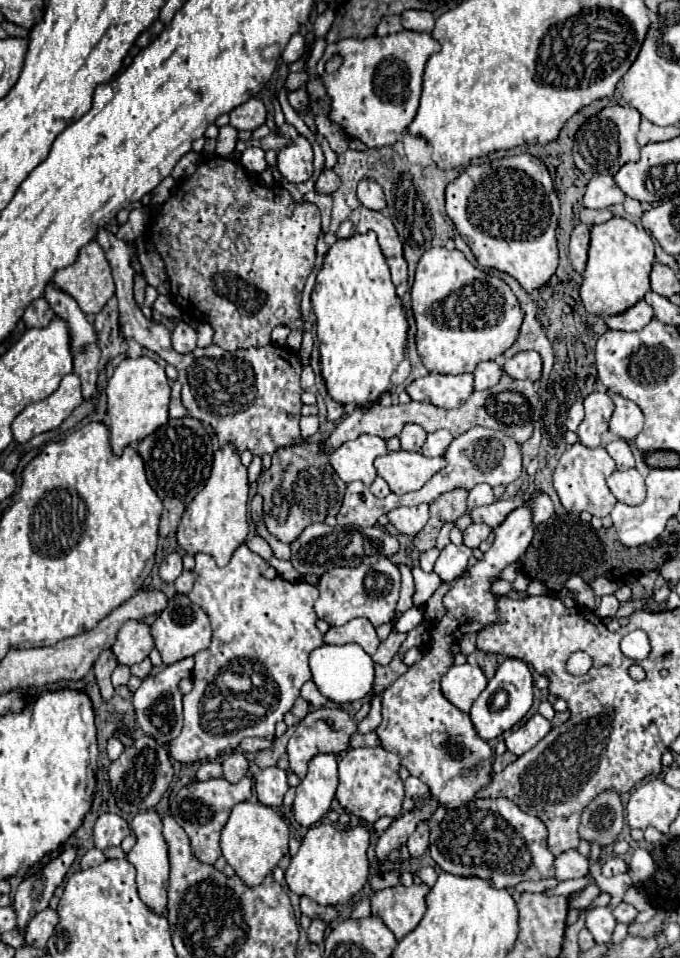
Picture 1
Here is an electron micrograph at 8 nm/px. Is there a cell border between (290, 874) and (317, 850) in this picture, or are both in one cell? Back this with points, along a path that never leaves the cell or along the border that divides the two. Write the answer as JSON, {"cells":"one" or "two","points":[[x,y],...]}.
{"cells":"one","points":[[292,869]]}

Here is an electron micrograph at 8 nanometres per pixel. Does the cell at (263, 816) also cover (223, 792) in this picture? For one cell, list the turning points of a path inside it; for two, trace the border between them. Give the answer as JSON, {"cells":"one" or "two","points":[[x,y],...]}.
{"cells":"two","points":[[222,856],[220,834],[226,820],[229,818],[231,809],[237,803],[253,798]]}

